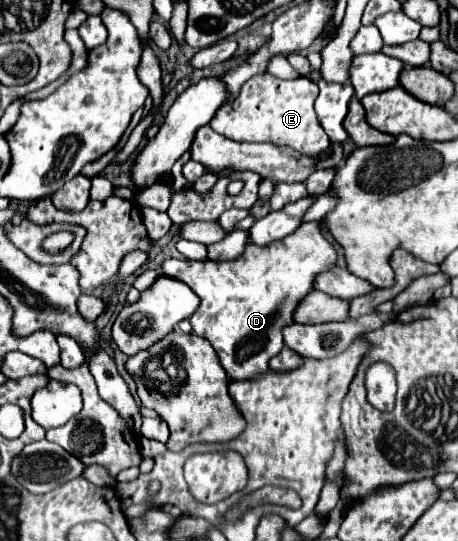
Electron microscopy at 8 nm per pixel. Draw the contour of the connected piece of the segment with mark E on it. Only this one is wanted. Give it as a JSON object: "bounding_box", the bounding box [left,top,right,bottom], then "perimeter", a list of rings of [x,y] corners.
{"bounding_box":[209,73,321,155],"perimeter":[[[261,73],[251,77],[243,87],[239,97],[231,103],[221,107],[221,111],[217,111],[217,115],[213,117],[213,123],[209,123],[213,127],[213,131],[221,133],[227,139],[233,141],[265,141],[265,143],[277,143],[277,145],[287,145],[293,147],[305,155],[317,155],[317,151],[321,153],[321,135],[319,135],[319,119],[315,115],[313,103],[317,99],[317,85],[311,83],[307,77],[297,77],[293,81],[285,81],[285,79],[277,79],[269,73]]]}

